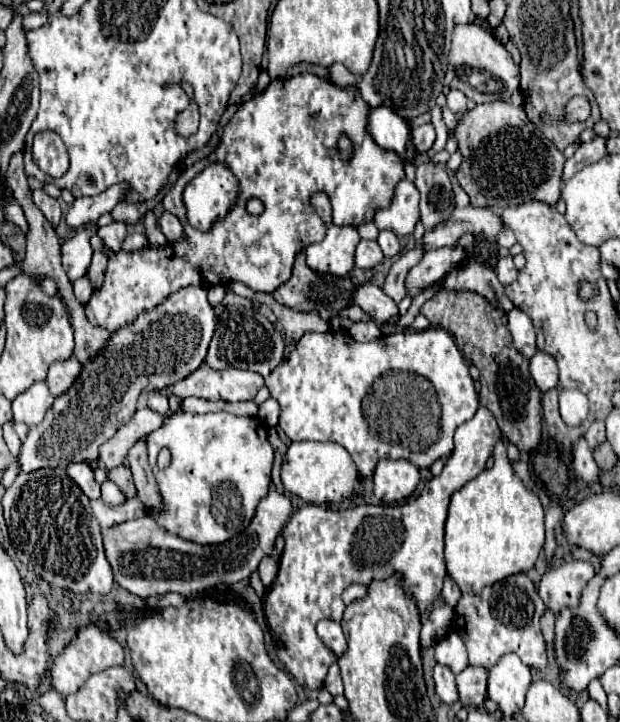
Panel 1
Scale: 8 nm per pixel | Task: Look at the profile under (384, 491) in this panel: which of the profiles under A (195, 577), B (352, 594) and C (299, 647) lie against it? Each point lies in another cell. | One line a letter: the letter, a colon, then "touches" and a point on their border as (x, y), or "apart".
A: apart
B: apart
C: touches (397, 503)

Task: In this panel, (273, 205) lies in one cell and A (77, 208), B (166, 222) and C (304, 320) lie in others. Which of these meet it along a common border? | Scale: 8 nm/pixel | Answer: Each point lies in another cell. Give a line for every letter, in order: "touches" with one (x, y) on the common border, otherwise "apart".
A: apart
B: touches (180, 222)
C: touches (264, 292)

